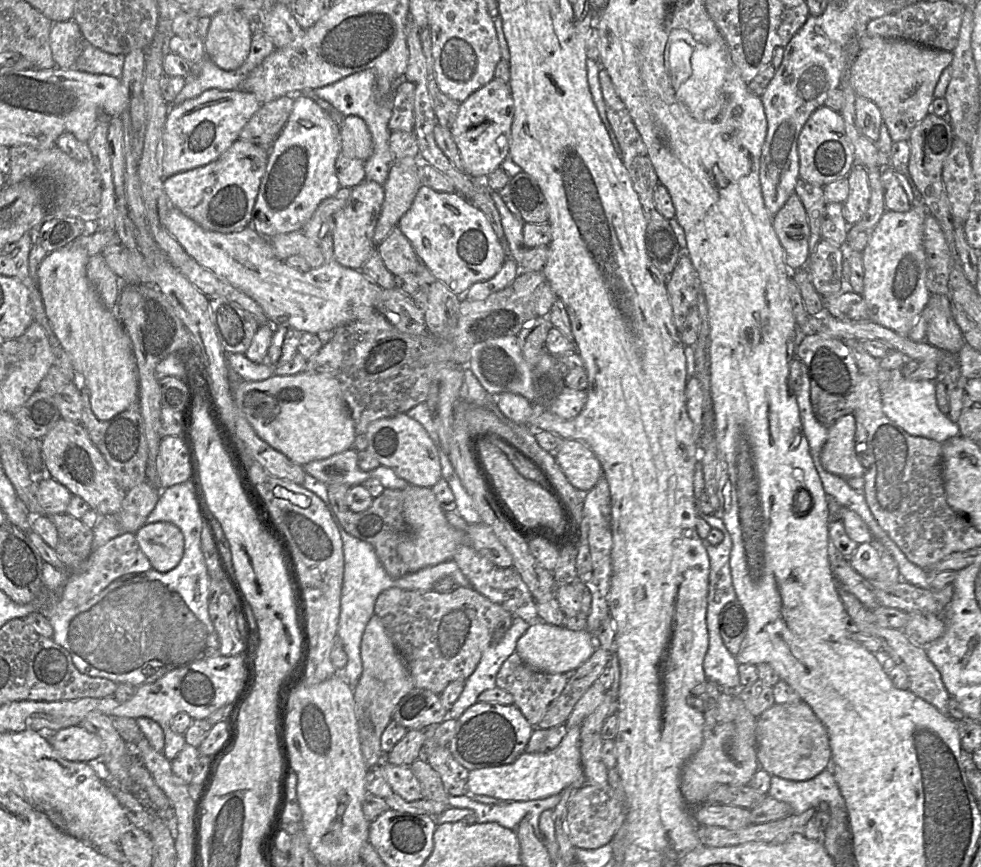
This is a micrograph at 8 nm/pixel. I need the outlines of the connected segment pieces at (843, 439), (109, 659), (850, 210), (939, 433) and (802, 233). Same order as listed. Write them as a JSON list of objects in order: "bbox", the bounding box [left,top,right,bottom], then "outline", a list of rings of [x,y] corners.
[{"bbox":[820,416,866,480],"outline":[[[842,416],[828,428],[828,438],[820,454],[823,468],[846,480],[863,477],[866,472],[855,451],[855,432],[854,416]]]},{"bbox":[40,477,220,688],"outline":[[[189,477],[188,480],[183,483],[170,486],[160,491],[157,504],[155,505],[151,513],[148,515],[146,519],[146,523],[153,523],[158,521],[171,522],[172,524],[176,525],[183,534],[184,553],[181,561],[178,563],[176,567],[174,567],[173,569],[167,572],[159,572],[151,568],[145,572],[124,575],[111,582],[105,589],[103,589],[98,595],[93,597],[87,603],[69,609],[64,609],[61,606],[59,593],[58,593],[57,599],[53,600],[51,605],[45,611],[40,612],[43,613],[48,618],[53,628],[52,640],[69,652],[75,667],[85,675],[91,677],[106,678],[118,684],[128,683],[134,686],[135,688],[137,688],[143,684],[149,684],[155,682],[156,680],[164,676],[166,673],[176,668],[190,665],[191,663],[211,657],[215,654],[220,654],[219,653],[220,644],[219,644],[218,635],[213,626],[213,623],[210,619],[208,612],[208,605],[210,601],[209,600],[210,576],[208,574],[204,556],[200,547],[201,531],[202,531],[204,520],[201,516],[197,499],[195,496],[195,492],[193,489],[192,481]]]},{"bbox":[843,165,870,226],"outline":[[[854,165],[848,176],[849,193],[843,203],[843,217],[849,226],[858,223],[866,213],[870,202],[870,186],[867,170]]]},{"bbox":[882,367,960,443],"outline":[[[902,367],[892,370],[891,387],[882,393],[884,413],[899,427],[912,436],[920,436],[943,443],[947,439],[960,435],[957,423],[943,414],[936,401],[936,381],[911,381],[903,377]]]},{"bbox":[772,193,810,271],"outline":[[[796,193],[772,217],[772,225],[784,250],[784,260],[790,271],[805,268],[810,253],[810,228],[806,210]]]}]

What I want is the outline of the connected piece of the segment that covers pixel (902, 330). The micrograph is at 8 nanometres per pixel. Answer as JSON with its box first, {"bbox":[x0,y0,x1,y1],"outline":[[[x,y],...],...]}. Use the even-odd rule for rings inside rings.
{"bbox":[862,202,931,336],"outline":[[[917,202],[907,212],[886,210],[862,251],[862,296],[868,307],[869,320],[901,336],[908,336],[931,296],[926,285],[923,245],[923,226],[927,214],[922,202]]]}

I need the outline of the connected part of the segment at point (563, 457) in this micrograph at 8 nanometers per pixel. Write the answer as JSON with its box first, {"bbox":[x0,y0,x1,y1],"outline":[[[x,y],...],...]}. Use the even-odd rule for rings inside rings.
{"bbox":[552,439,604,494],"outline":[[[564,439],[557,452],[552,454],[568,481],[582,494],[604,477],[597,457],[581,441]]]}

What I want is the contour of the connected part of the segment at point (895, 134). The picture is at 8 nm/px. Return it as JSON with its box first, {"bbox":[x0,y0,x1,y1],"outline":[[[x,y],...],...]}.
{"bbox":[848,35,952,141],"outline":[[[863,35],[859,39],[858,55],[849,65],[848,79],[857,96],[870,99],[878,106],[892,141],[908,141],[912,129],[929,113],[935,86],[952,60],[951,51],[905,39]]]}

